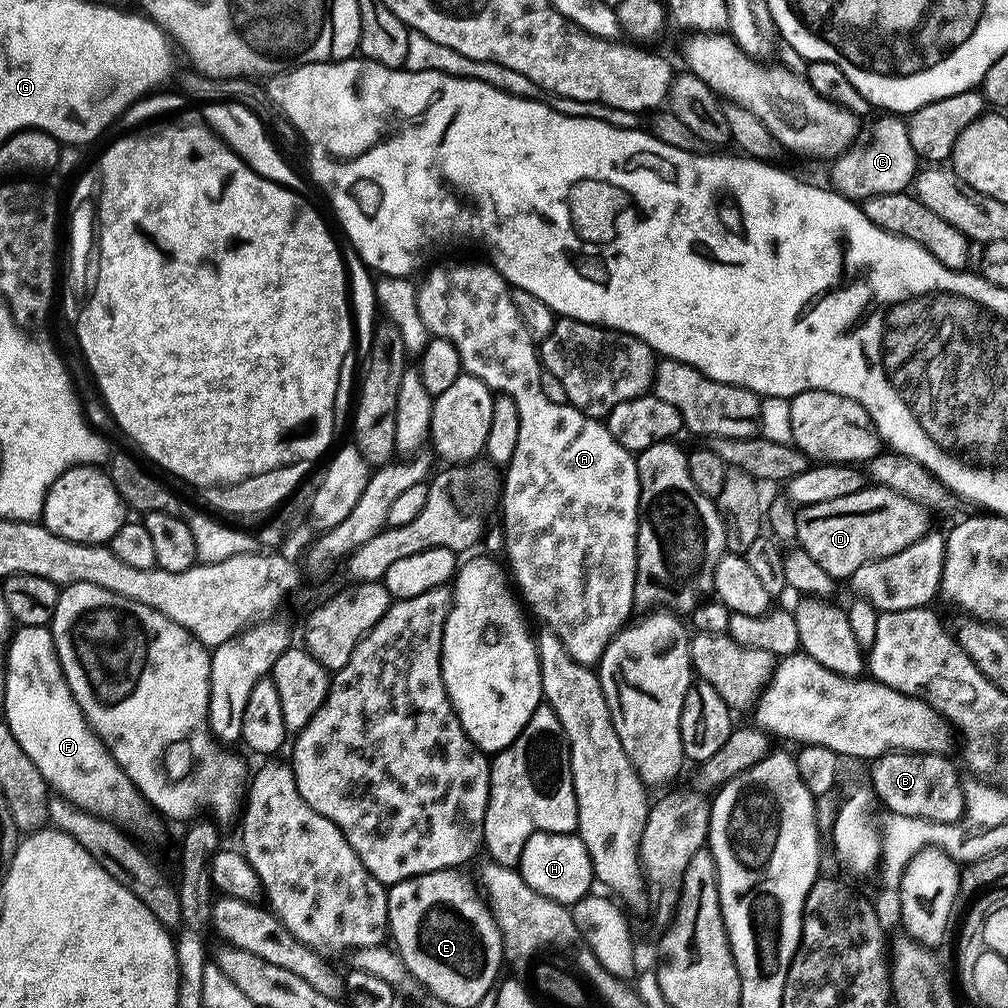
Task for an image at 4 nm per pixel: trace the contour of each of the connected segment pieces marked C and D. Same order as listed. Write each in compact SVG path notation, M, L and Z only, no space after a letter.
M880 114L880 117L868 128L868 137L859 144L853 143L848 151L831 161L831 187L845 199L853 202L863 202L874 194L890 194L891 192L905 191L915 181L918 171L918 157L914 146L910 142L907 123L896 114Z
M865 486L854 494L846 494L846 498L810 504L797 511L795 543L833 578L851 578L858 566L898 554L929 531L929 509L915 504L892 488L879 487Z

